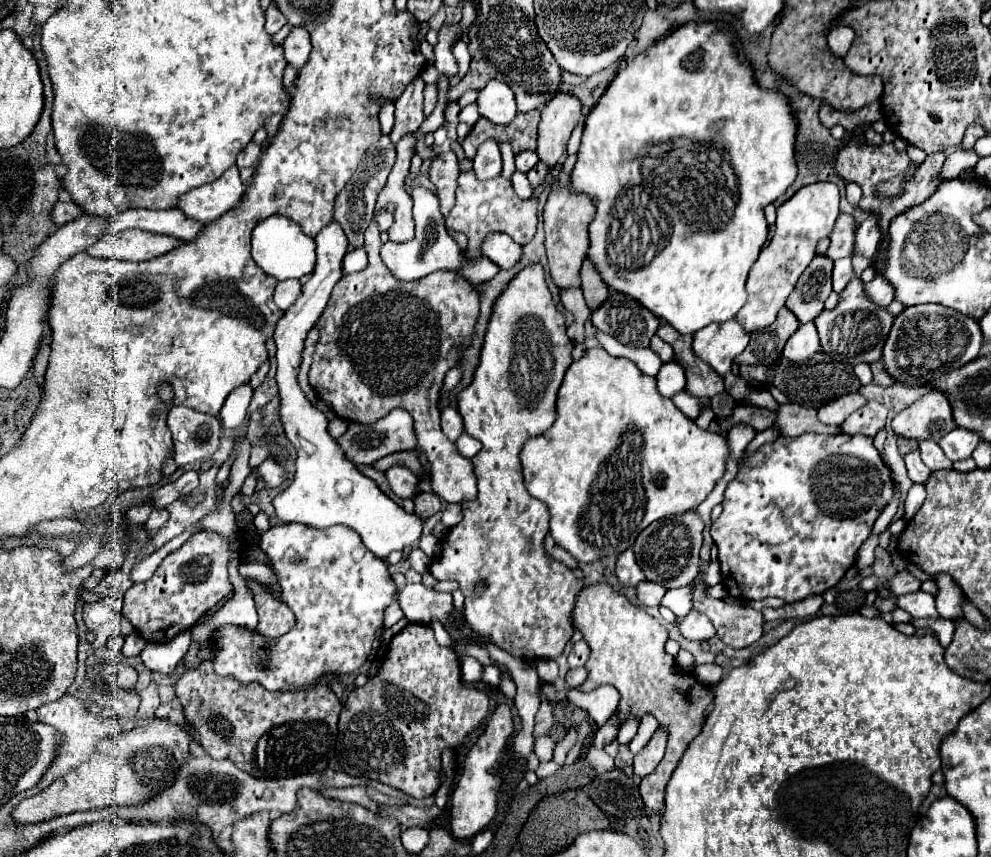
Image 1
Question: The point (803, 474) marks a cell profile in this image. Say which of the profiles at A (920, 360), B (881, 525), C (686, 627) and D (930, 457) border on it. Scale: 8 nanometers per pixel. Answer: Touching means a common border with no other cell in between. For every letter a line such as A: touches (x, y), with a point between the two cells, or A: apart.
A: apart
B: touches (884, 508)
C: apart
D: apart

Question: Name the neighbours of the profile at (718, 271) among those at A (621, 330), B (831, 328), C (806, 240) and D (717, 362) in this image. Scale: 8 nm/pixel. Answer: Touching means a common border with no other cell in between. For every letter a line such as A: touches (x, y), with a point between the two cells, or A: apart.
A: touches (638, 302)
B: apart
C: touches (746, 281)
D: touches (714, 322)

